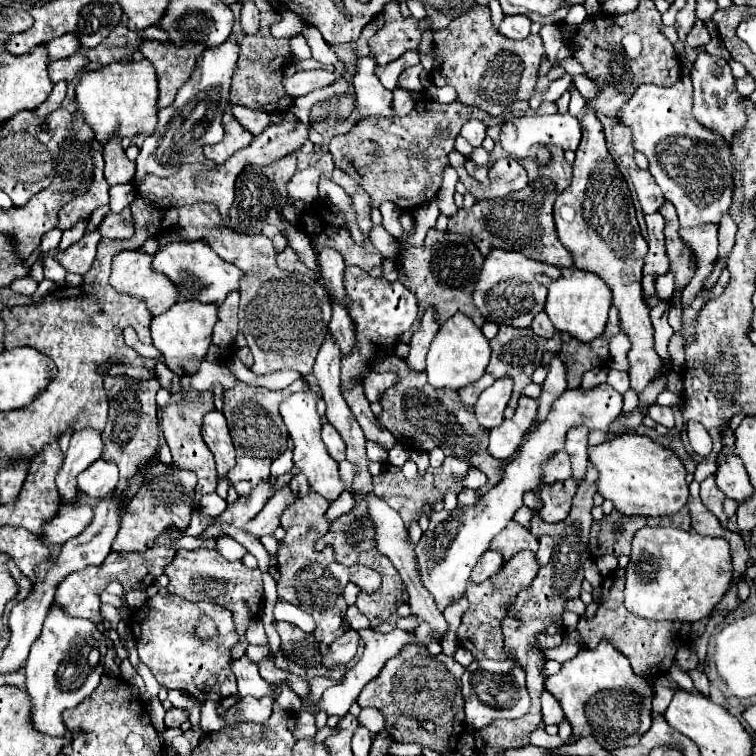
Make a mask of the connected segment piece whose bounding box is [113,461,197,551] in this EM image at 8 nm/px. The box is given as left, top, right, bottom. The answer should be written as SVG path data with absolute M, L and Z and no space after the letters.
M155 463L151 467L151 475L147 475L147 483L139 489L139 495L129 501L121 529L113 541L115 551L147 551L153 547L153 541L157 535L167 529L169 525L175 525L179 529L187 529L191 519L191 501L195 497L195 483L197 477L191 475L191 471L179 471L175 465L167 467L165 463Z

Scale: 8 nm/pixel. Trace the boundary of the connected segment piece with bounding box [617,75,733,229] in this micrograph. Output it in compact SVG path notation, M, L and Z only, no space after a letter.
M685 75L671 87L641 85L633 97L617 113L619 123L625 123L633 135L635 151L641 151L649 161L649 173L671 201L679 215L679 227L695 227L719 223L729 211L733 195L733 165L731 149L719 135L707 131L691 115L693 87Z

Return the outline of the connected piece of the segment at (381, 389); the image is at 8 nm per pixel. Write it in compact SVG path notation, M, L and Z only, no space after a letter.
M371 371L371 375L365 377L363 387L365 387L365 395L369 397L369 401L379 401L379 397L391 389L397 383L397 373L375 373Z

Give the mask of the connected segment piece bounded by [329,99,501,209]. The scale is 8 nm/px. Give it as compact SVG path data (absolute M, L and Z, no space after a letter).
M421 99L409 115L393 121L381 117L359 119L349 133L331 139L329 153L333 155L335 167L349 177L353 169L353 179L369 195L371 207L391 201L399 209L415 209L437 195L443 181L443 169L449 165L447 153L453 149L455 137L459 135L463 123L473 117L483 119L487 127L501 123L501 117L491 117L485 111L457 101L443 105L433 99Z

